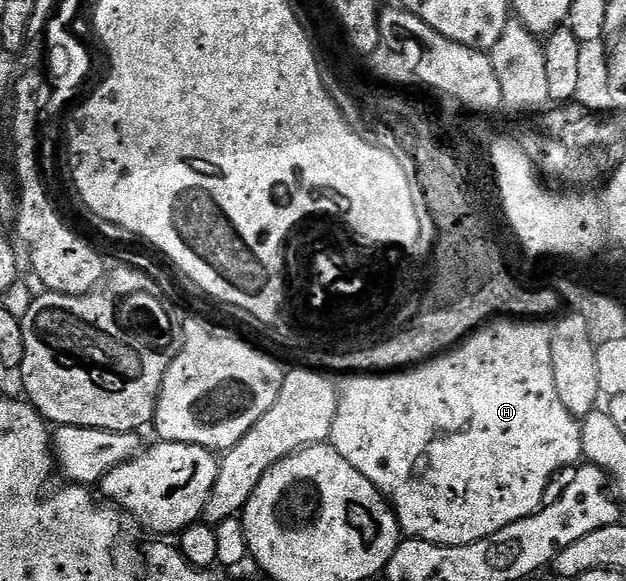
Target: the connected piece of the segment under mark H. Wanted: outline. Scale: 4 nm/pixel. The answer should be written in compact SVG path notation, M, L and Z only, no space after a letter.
M502 319L479 328L457 347L417 367L410 367L405 371L390 371L385 375L350 375L346 382L341 382L329 444L340 451L340 455L344 455L344 459L348 459L348 463L352 463L352 467L356 467L360 475L364 475L364 479L368 479L381 491L398 517L399 530L407 538L427 541L433 545L467 545L488 535L496 535L496 531L508 527L508 523L516 523L516 519L524 519L541 509L547 500L550 482L556 474L583 460L582 426L579 418L573 417L568 407L560 403L560 395L556 395L556 378L552 375L551 330L542 325L545 324Z

